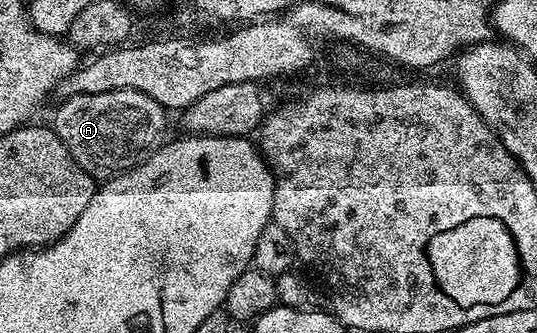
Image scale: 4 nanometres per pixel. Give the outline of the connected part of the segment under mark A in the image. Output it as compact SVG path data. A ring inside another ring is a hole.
M139 91L71 95L54 111L52 129L68 145L68 153L95 180L105 181L152 157L166 135L167 108Z

